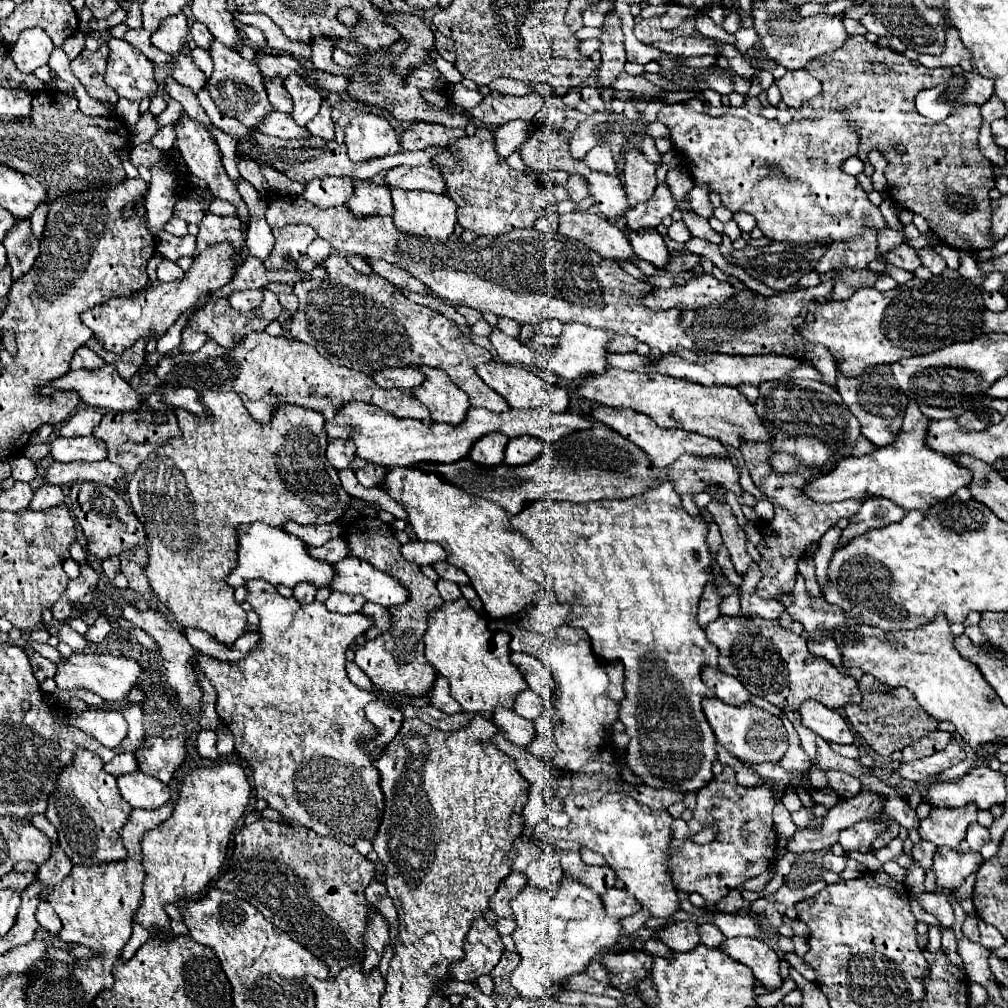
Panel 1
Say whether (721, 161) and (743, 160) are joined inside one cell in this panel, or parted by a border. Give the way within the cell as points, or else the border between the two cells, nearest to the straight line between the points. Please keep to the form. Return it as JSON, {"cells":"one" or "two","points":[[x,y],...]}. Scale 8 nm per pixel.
{"cells":"one","points":[[732,162]]}

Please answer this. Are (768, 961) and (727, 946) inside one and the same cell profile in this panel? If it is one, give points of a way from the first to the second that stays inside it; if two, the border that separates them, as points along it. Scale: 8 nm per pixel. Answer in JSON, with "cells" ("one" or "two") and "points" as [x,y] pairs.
{"cells":"one","points":[[768,962]]}

